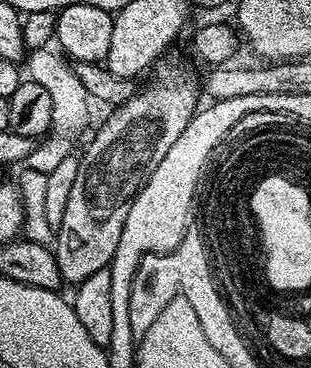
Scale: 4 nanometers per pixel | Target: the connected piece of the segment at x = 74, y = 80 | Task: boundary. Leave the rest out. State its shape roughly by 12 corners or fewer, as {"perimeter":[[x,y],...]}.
{"perimeter":[[33,49],[29,79],[49,91],[51,130],[26,166],[50,176],[88,124],[90,97],[71,63]]}

